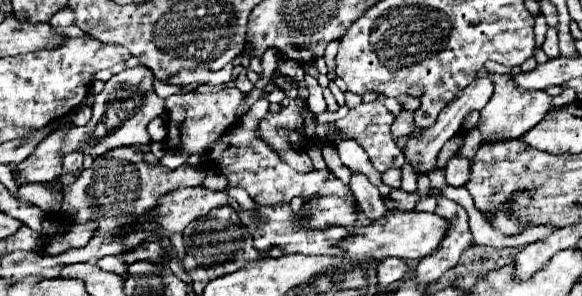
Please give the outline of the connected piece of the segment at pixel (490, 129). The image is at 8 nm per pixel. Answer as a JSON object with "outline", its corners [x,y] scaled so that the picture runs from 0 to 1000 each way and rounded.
{"outline":[[[845,253],[849,274],[849,321],[838,341],[838,355],[825,375],[825,416],[821,443],[828,449],[828,490],[849,490],[849,483],[869,483],[880,470],[893,470],[900,449],[907,449],[921,416],[928,416],[942,368],[948,328],[938,307],[890,307],[883,287],[876,287],[873,253]]]}

